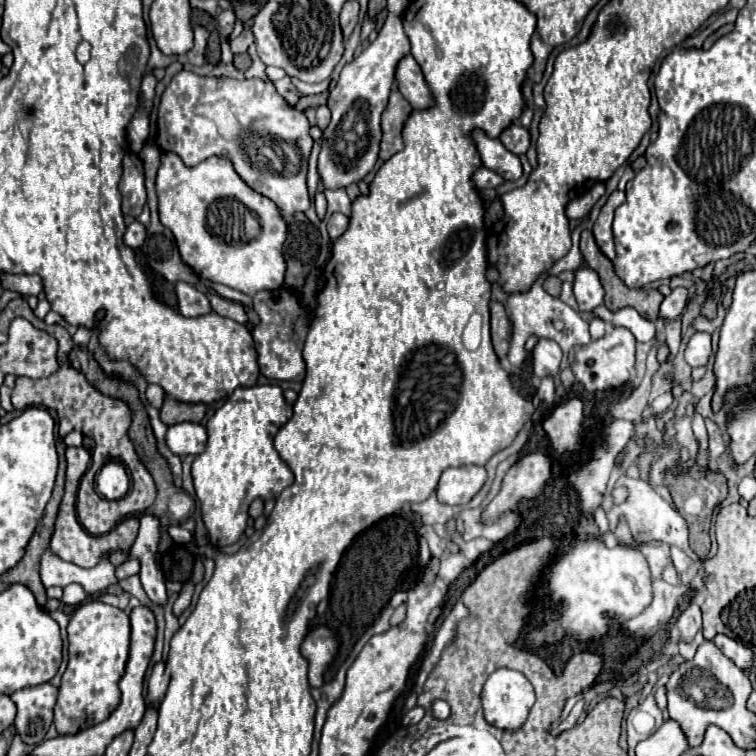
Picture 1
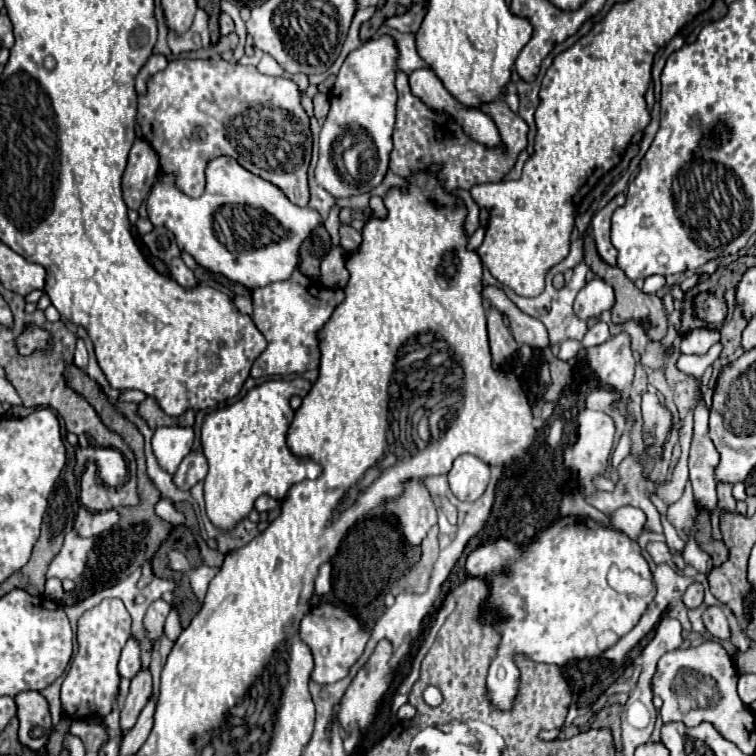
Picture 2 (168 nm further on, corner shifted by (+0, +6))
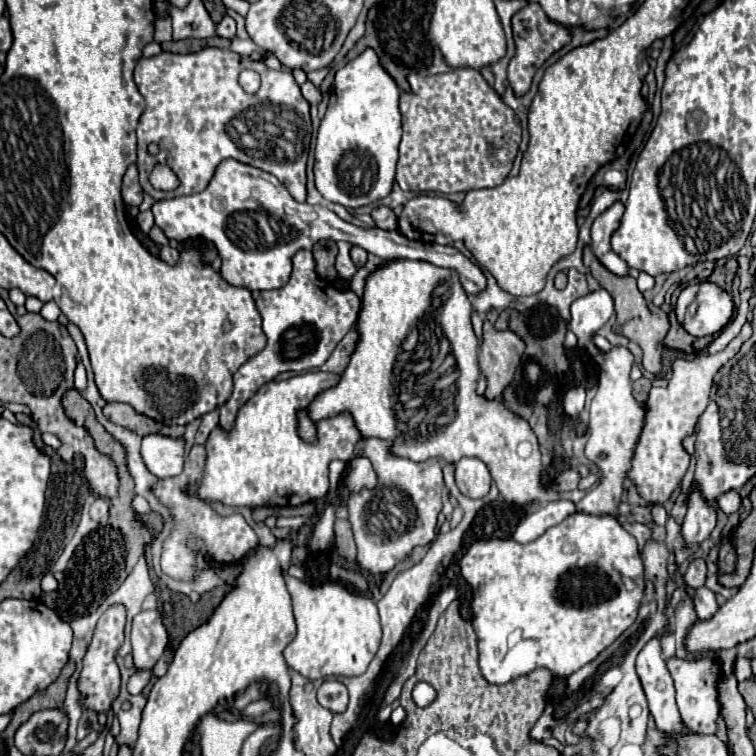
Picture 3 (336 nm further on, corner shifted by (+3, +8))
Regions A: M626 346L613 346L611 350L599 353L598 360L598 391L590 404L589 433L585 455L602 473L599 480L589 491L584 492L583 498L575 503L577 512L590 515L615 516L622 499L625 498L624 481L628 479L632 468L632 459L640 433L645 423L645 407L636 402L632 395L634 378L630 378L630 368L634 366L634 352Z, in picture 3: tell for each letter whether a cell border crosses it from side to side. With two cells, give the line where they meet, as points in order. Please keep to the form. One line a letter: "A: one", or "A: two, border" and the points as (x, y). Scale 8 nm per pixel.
A: one

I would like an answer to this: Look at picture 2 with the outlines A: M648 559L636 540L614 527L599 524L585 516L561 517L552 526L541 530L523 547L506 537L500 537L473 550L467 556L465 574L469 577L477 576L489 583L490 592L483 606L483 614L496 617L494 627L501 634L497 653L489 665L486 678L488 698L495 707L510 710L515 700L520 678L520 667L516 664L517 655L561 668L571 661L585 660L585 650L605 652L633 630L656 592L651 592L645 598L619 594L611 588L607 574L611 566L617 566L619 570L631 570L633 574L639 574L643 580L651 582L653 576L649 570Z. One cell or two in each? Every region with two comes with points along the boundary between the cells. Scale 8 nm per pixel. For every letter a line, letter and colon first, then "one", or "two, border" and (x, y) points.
A: one

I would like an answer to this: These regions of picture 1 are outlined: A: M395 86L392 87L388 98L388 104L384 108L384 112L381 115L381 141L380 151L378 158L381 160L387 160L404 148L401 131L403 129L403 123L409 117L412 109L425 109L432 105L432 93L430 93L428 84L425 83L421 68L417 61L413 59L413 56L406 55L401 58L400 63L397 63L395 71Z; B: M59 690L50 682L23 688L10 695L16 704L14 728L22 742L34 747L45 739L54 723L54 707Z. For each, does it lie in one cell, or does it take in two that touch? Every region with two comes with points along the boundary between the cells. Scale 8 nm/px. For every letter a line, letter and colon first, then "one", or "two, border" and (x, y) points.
A: two, border (395, 86), (404, 98), (411, 109)
B: one

